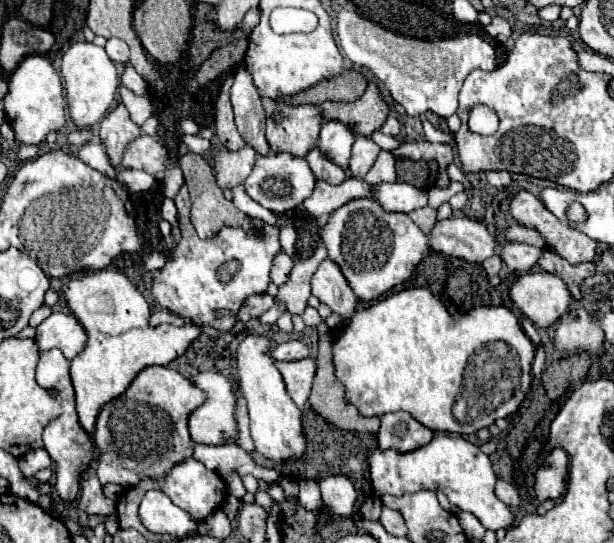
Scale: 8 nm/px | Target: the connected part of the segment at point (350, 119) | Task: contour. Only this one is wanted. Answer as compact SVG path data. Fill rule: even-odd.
M369 84L365 94L351 104L341 102L325 102L321 104L321 116L323 120L337 120L347 124L357 136L369 138L375 130L383 126L387 120L389 108L383 102L379 90L375 84Z

